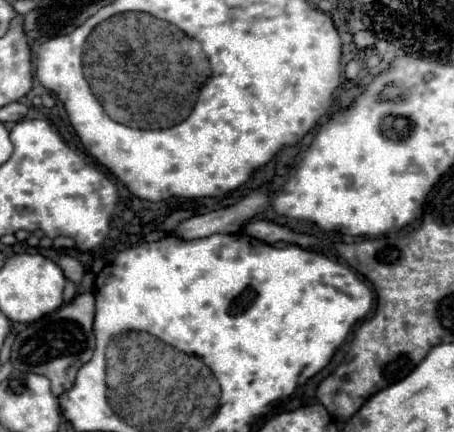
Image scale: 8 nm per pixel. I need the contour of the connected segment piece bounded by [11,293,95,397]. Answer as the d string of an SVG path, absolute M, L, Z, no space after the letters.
M91 293L75 295L67 305L57 311L29 323L23 331L17 333L11 347L11 363L27 373L45 375L51 381L53 393L59 397L71 387L75 373L93 357L95 337L93 337L93 313L95 299Z

